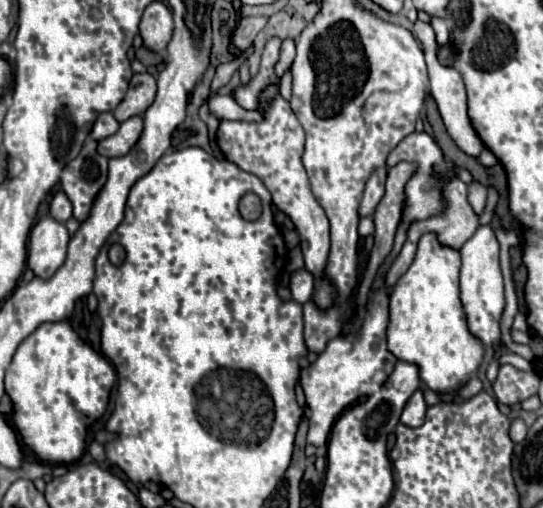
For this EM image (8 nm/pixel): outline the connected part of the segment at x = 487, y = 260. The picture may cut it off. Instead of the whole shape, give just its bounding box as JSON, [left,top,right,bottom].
[460,225,504,347]

